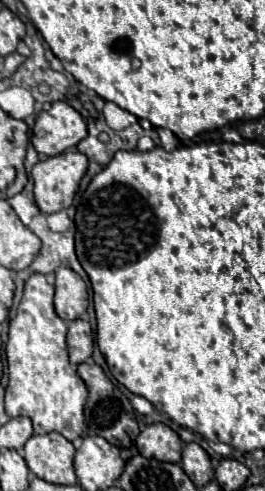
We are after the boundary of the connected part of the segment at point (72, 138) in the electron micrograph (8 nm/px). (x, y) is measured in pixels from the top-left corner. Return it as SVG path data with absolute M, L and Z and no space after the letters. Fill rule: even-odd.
M53 102L49 110L43 110L37 116L35 126L33 126L33 134L31 134L31 144L43 156L57 156L57 154L69 150L71 146L75 146L77 142L81 142L85 138L85 132L87 132L87 124L75 108L71 108L65 102Z

